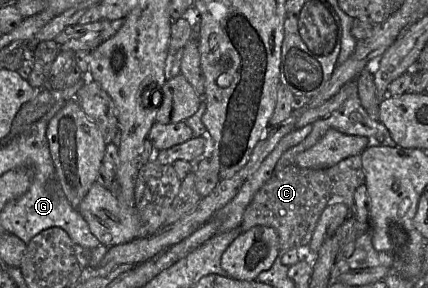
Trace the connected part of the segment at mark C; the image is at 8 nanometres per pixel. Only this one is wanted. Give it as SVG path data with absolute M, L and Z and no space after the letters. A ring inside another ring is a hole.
M360 154L347 157L324 169L288 165L273 173L256 192L245 209L241 223L242 232L255 226L272 227L279 236L281 252L291 248L306 250L325 207L333 202L343 202L349 208L349 215L353 215L354 192L362 184L365 184L365 173Z

